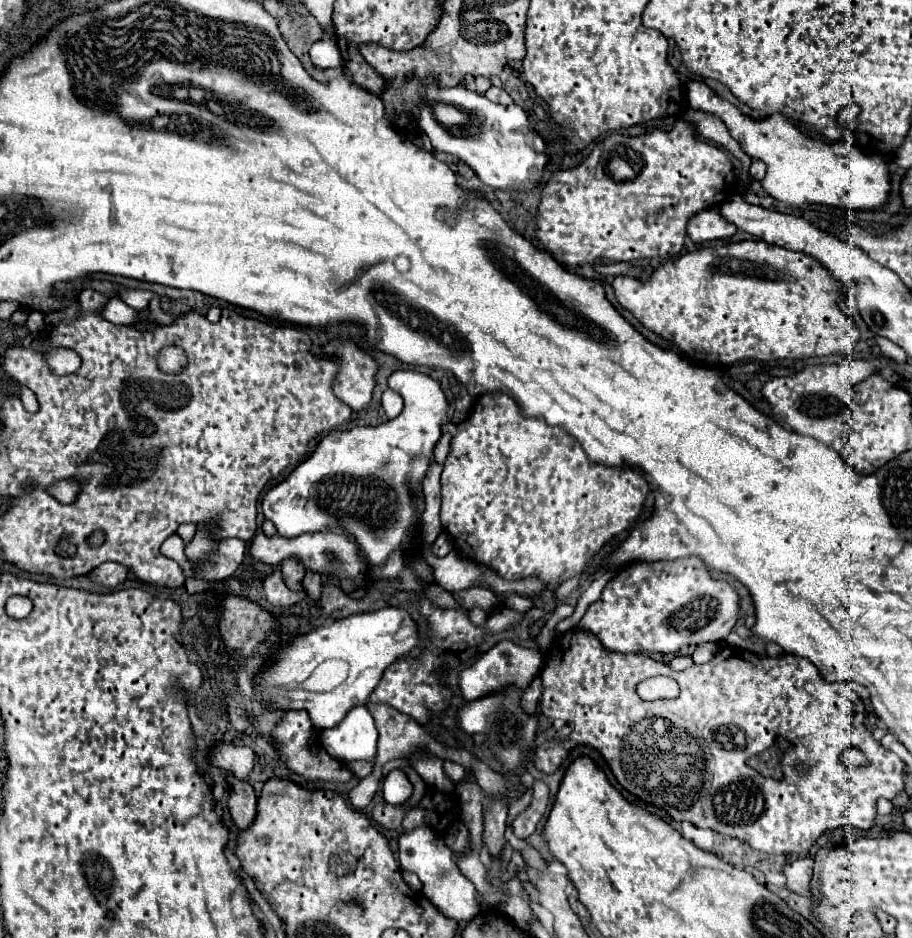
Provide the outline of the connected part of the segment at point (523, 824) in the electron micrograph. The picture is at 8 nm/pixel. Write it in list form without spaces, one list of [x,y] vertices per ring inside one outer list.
[[[537,780],[531,790],[533,790],[533,798],[531,798],[529,808],[523,814],[519,814],[519,818],[513,822],[515,836],[523,838],[523,840],[535,832],[539,820],[543,818],[543,814],[547,810],[547,804],[549,804],[549,788],[545,782]]]

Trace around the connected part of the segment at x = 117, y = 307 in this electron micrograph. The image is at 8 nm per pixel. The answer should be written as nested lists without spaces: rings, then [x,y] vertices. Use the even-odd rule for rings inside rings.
[[[111,298],[103,310],[103,316],[113,324],[135,324],[141,320],[141,314],[133,308],[129,308],[123,300]]]

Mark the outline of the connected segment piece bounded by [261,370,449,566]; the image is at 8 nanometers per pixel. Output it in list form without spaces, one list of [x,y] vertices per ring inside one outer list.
[[[397,370],[389,376],[389,388],[399,392],[405,400],[403,412],[379,426],[335,430],[323,436],[313,450],[313,454],[303,460],[283,482],[275,484],[263,496],[261,508],[267,520],[271,520],[279,536],[295,538],[305,532],[327,530],[329,526],[339,526],[347,534],[355,536],[359,548],[367,554],[369,564],[381,566],[393,550],[405,548],[411,538],[411,524],[415,518],[413,496],[409,492],[421,490],[421,480],[433,460],[433,448],[441,438],[441,424],[447,418],[447,398],[441,392],[439,384],[421,372]]]

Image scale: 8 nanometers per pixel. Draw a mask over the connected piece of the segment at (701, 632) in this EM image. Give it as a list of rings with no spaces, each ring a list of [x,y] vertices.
[[[697,556],[631,562],[607,582],[601,598],[593,602],[579,622],[613,652],[675,654],[683,646],[721,642],[739,618],[739,594],[725,580],[715,580]]]

